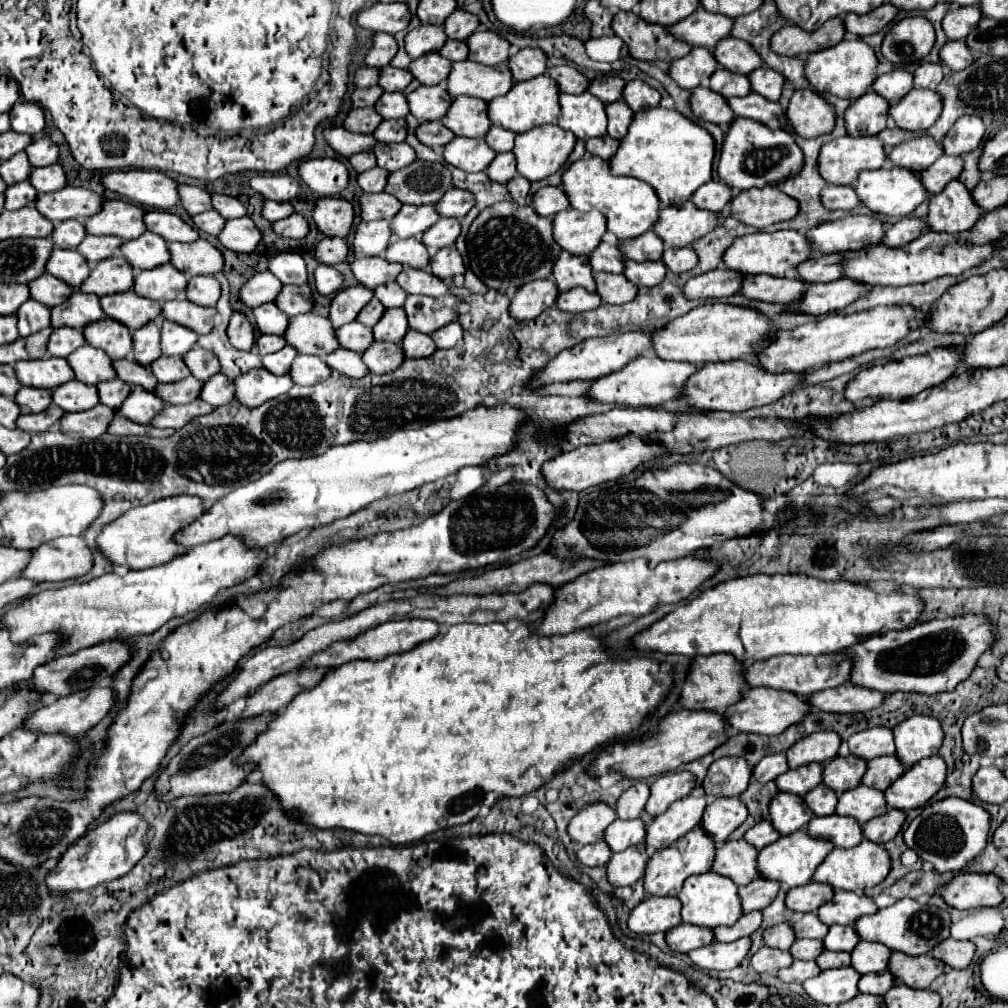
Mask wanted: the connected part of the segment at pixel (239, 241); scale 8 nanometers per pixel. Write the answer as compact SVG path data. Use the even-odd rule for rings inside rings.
M251 217L231 219L225 223L225 231L221 231L219 241L237 253L251 253L261 243L261 231L255 227Z

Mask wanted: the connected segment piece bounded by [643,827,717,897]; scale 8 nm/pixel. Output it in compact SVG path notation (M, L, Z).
M695 827L693 831L689 831L689 835L681 837L677 843L669 845L669 847L663 847L661 851L657 851L657 855L653 855L649 859L649 867L645 871L645 889L649 895L679 895L685 879L689 875L699 875L699 873L705 873L713 867L713 859L715 859L715 841L709 839L709 835L701 829L701 827Z

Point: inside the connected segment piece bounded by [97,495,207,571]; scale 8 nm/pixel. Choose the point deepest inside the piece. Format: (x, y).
(145, 537)

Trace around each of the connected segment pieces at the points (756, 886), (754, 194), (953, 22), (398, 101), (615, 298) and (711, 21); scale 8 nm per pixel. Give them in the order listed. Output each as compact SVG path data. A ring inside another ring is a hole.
M757 877L753 883L745 885L739 889L741 895L741 905L743 905L743 913L755 911L755 909L765 909L767 905L773 903L773 899L777 897L781 889L781 883L777 881L769 881L763 877Z
M763 187L763 189L747 189L741 191L733 199L731 215L745 225L753 225L763 229L773 223L789 221L797 215L799 205L797 199L785 195L777 187Z
M979 5L953 7L943 19L943 31L945 31L947 39L963 41L965 35L969 35L977 27L981 17L983 17L983 13L981 13Z
M383 93L375 103L377 113L385 115L385 119L399 119L409 115L409 103L403 93Z
M595 273L597 279L597 293L601 295L603 303L623 305L637 297L637 285L633 285L625 275L613 273Z
M699 7L693 15L683 19L681 23L669 27L673 35L685 39L689 45L705 47L711 51L717 47L721 39L731 35L731 29L733 29L733 19L719 13L709 13L703 7Z

